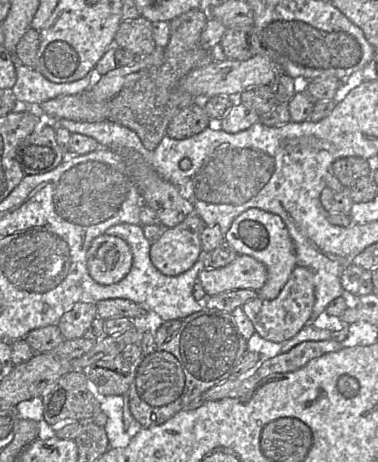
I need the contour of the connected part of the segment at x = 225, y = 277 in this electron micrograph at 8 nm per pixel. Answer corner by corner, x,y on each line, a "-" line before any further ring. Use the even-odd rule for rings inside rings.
238,254
224,267
202,270
198,275
198,281
207,296
239,289
258,292
267,281
267,269
255,258

